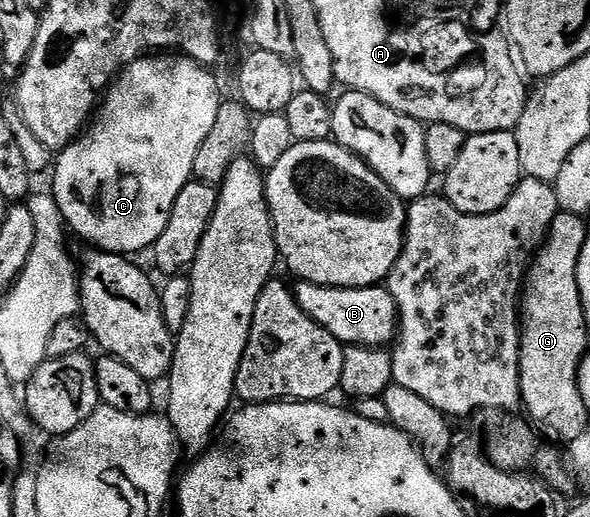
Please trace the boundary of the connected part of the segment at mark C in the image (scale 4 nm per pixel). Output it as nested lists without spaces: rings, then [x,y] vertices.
[[[144,56],[123,67],[115,81],[107,87],[105,97],[98,107],[97,117],[86,127],[82,136],[76,138],[74,142],[70,142],[58,155],[59,163],[55,166],[55,186],[59,189],[57,201],[59,210],[63,213],[64,223],[74,233],[76,230],[85,241],[92,242],[95,248],[108,254],[135,256],[138,250],[143,250],[146,246],[147,249],[154,247],[156,240],[163,235],[169,224],[171,209],[181,188],[185,188],[187,183],[192,181],[197,152],[201,148],[201,144],[205,144],[205,136],[209,136],[209,131],[213,128],[213,120],[217,120],[221,95],[219,95],[219,86],[215,83],[215,78],[211,73],[212,71],[208,67],[201,65],[200,62],[195,62],[190,56]]]

